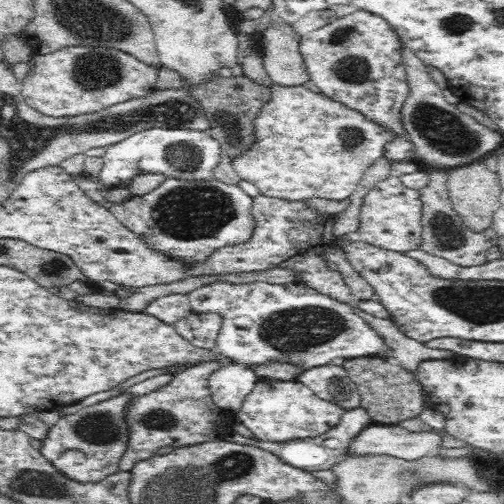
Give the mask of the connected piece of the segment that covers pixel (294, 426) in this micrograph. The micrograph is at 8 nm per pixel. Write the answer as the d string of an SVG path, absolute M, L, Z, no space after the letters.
M259 378L254 388L244 397L236 418L258 440L282 442L317 437L334 428L344 412L338 404L318 398L305 384L297 380L275 381Z

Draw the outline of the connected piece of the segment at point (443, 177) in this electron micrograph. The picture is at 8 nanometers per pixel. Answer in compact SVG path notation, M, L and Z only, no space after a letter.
M415 158L420 167L420 172L424 172L428 176L428 184L424 188L418 190L420 194L421 224L423 226L423 244L420 249L428 251L428 253L448 259L452 264L461 267L480 266L488 262L486 252L492 246L497 245L498 236L494 229L486 229L481 232L474 232L469 229L454 211L450 203L447 183L447 168L435 168L424 160Z

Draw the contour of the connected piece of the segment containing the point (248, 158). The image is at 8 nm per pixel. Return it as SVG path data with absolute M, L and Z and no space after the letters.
M275 84L271 87L271 92L271 99L261 108L260 112L253 120L255 140L252 144L252 148L246 150L243 156L238 156L238 158L230 160L232 165L234 165L234 169L239 174L240 179L254 184L260 190L260 193L265 193L267 196L274 196L282 198L283 200L307 201L312 198L344 200L352 196L352 194L358 189L359 183L370 165L381 156L384 156L386 144L390 144L390 142L394 142L394 140L398 138L398 133L396 133L393 128L386 126L384 123L378 123L377 120L370 119L365 113L358 111L358 109L346 106L342 101L334 100L322 92L312 90L312 86L311 89L308 89L308 87L304 87L304 85L284 86Z

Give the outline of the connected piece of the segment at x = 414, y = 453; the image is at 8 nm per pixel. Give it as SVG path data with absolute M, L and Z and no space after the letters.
M373 423L364 428L358 436L355 436L348 452L358 453L358 455L383 454L412 461L436 453L442 448L442 440L444 440L444 436L438 434L438 432L432 432L432 430L428 430L428 432L410 432L410 430L400 427L398 424L382 425Z

